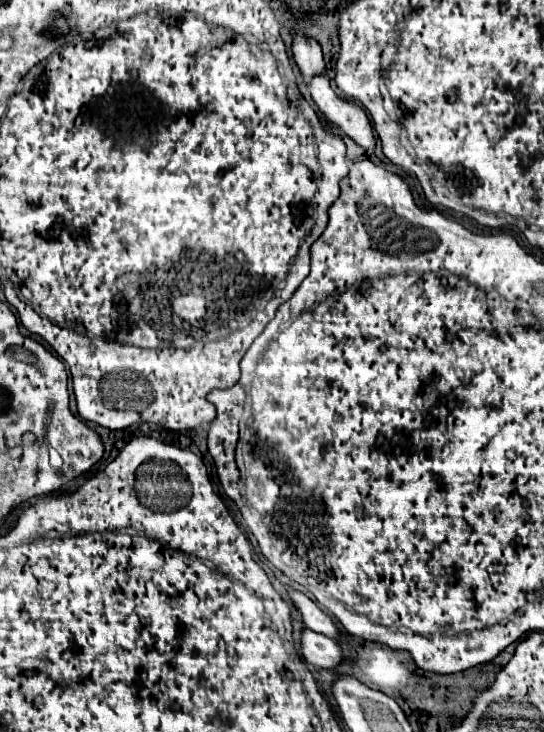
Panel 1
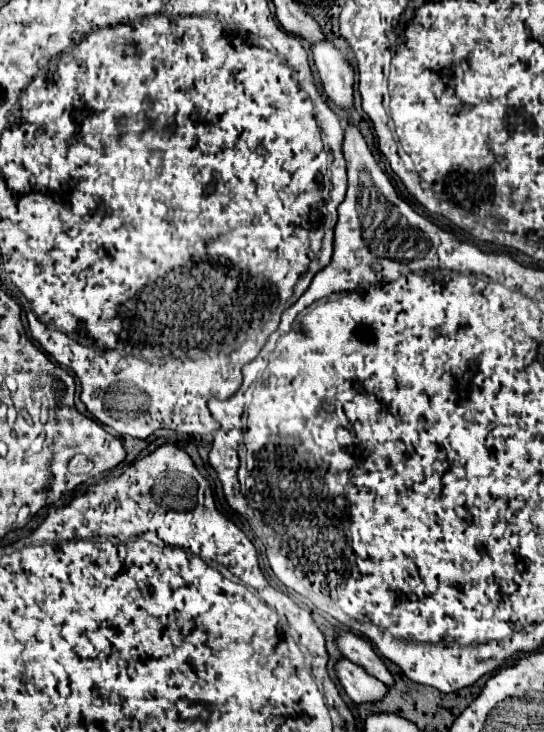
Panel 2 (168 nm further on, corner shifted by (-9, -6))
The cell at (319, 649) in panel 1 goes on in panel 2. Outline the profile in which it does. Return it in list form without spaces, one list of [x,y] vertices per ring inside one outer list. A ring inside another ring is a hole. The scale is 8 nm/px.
[[[338,658],[334,664],[336,676],[348,694],[348,698],[356,704],[362,702],[376,702],[386,694],[386,684],[382,684],[378,678],[370,676],[362,666],[352,664],[348,658]]]

